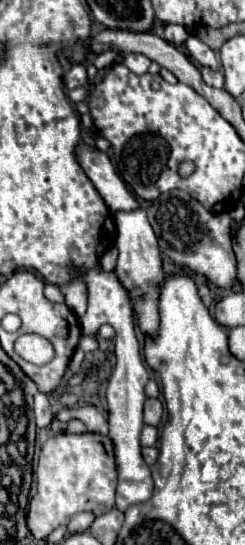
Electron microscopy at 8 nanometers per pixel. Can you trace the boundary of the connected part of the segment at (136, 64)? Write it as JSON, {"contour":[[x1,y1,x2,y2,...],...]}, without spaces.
{"contour":[[128,53,128,55,124,55,124,65,126,65,132,73,136,73,136,75,144,75,144,73,148,71,150,63,152,63,152,61,150,61,148,57,140,55,140,53]]}

